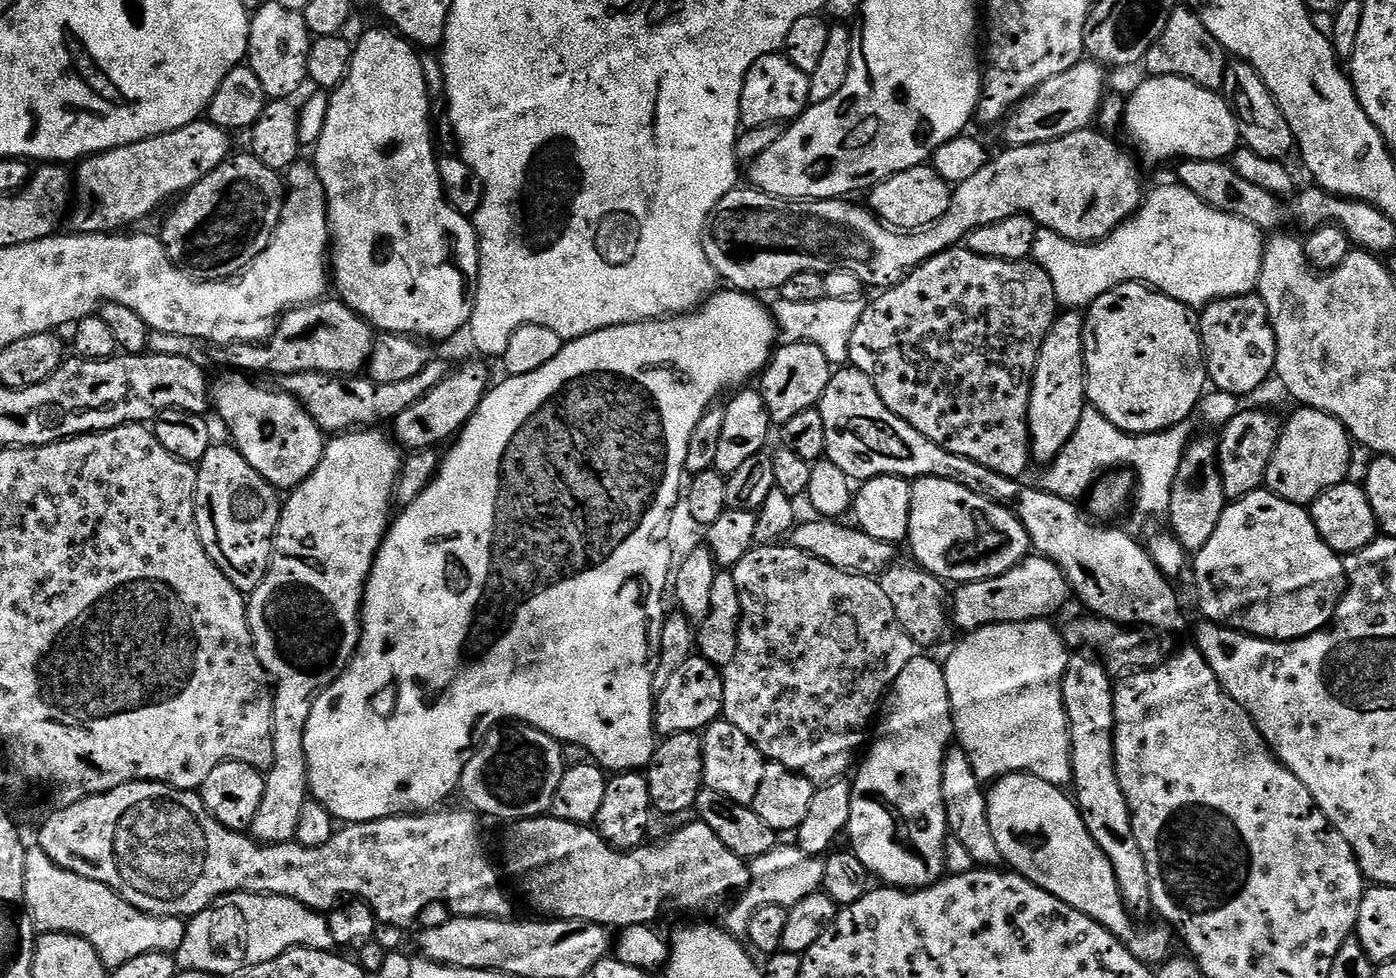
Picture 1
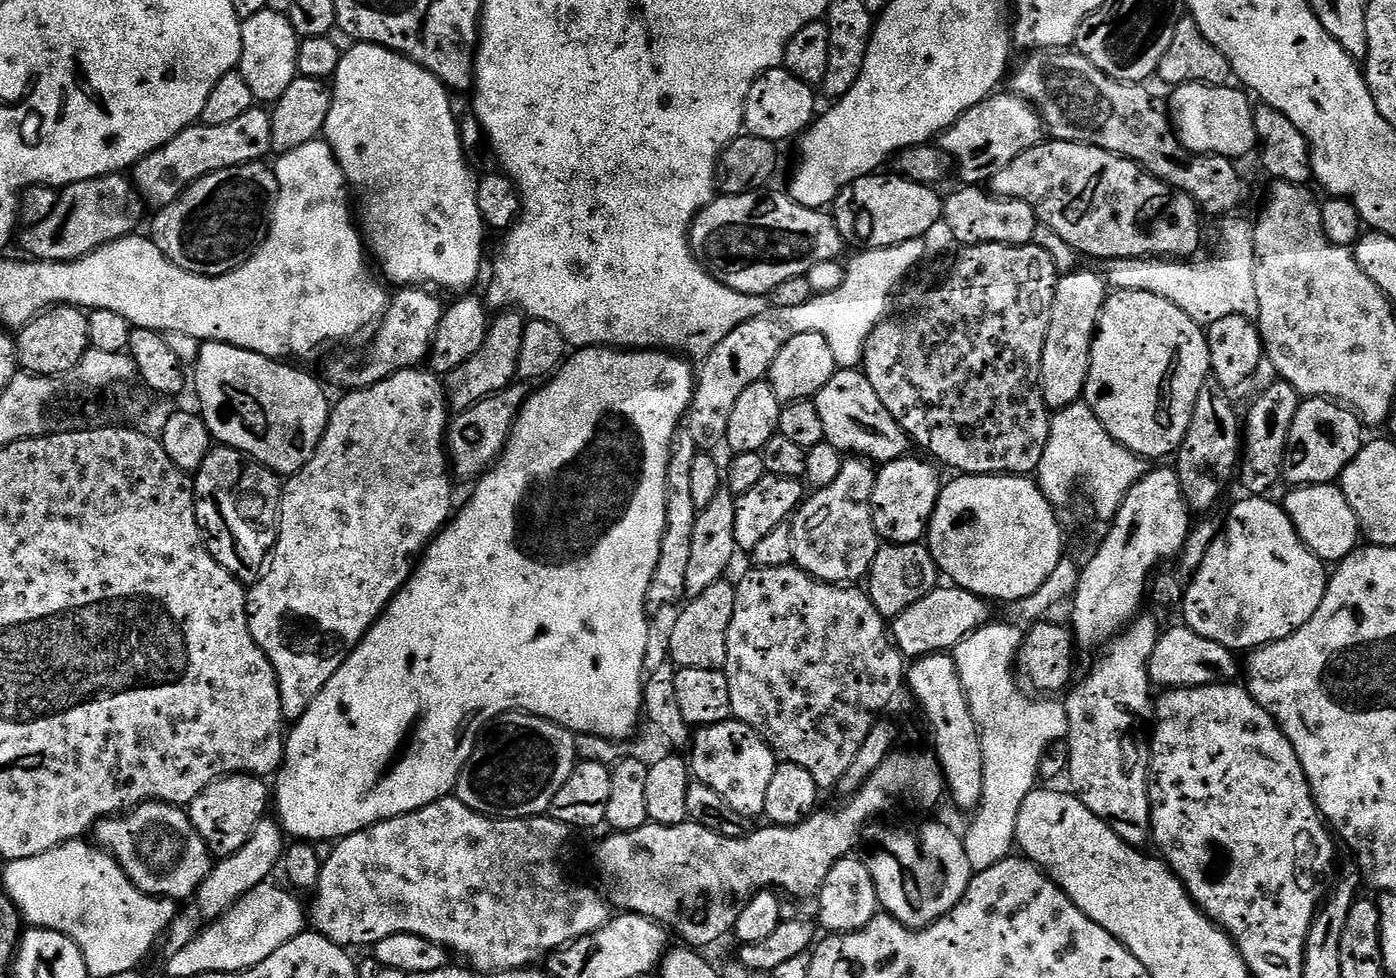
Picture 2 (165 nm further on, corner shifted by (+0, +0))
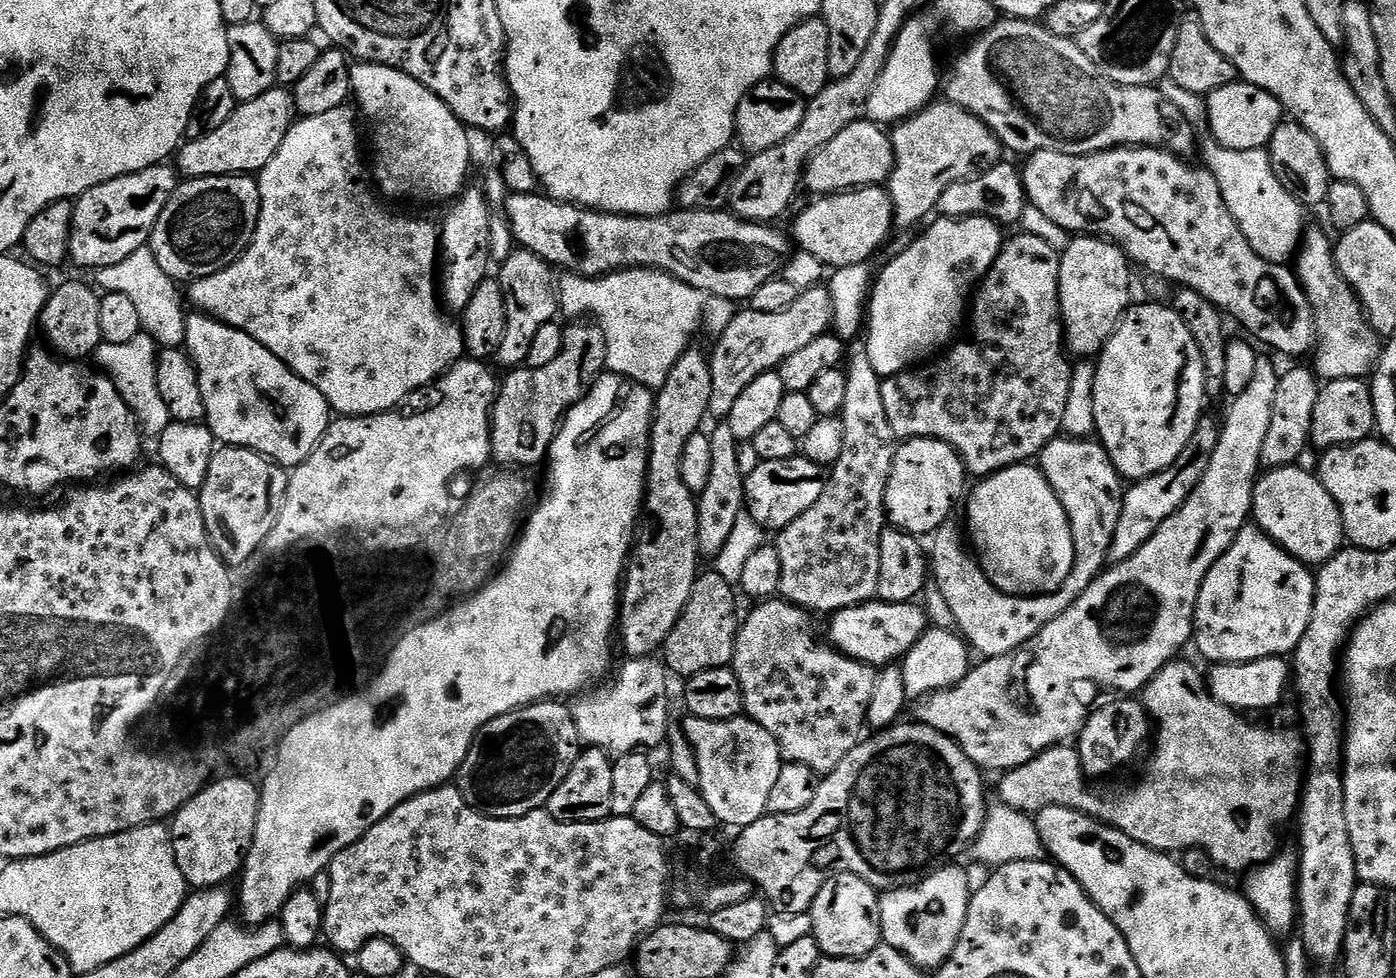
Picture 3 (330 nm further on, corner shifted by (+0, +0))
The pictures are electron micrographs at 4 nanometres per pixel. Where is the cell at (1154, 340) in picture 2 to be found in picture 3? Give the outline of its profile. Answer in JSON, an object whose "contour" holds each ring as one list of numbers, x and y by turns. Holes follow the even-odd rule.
{"contour":[[1136,302,1129,307,1095,361,1092,391,1095,435,1108,451,1116,471,1128,482,1145,480,1148,476,1166,470,1166,466,1170,466,1174,458,1186,450,1186,442,1190,442,1190,434,1194,434,1205,411,1204,363,1190,330,1186,330,1186,322,1182,322,1180,315,1167,303,1148,303,1152,304]]}

